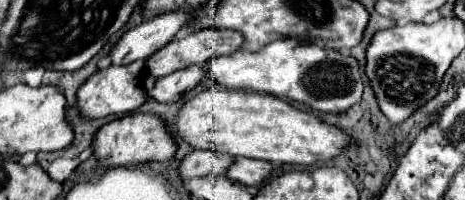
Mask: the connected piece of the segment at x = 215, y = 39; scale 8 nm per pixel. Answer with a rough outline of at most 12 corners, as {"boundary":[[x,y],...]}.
{"boundary":[[193,31],[147,59],[147,77],[161,79],[237,51],[237,31]]}

